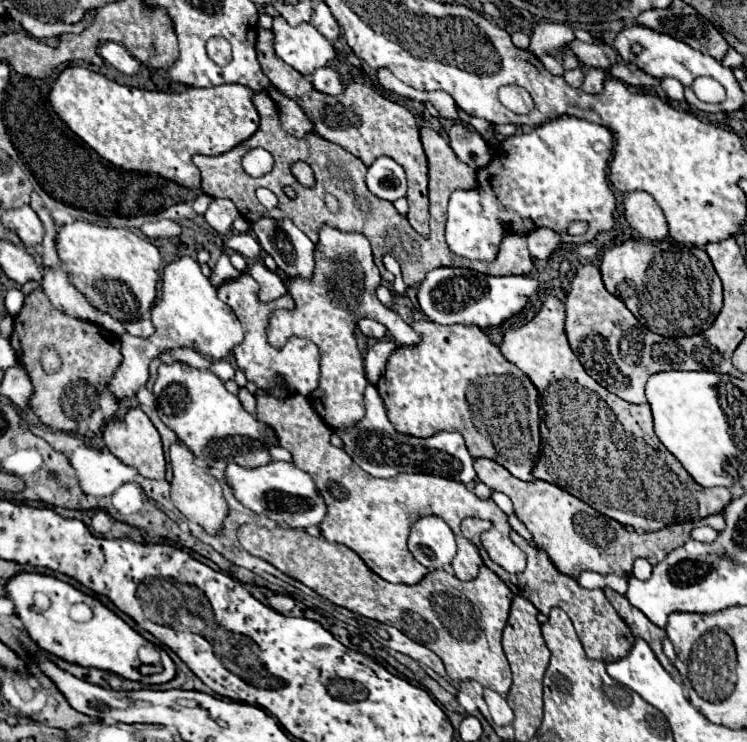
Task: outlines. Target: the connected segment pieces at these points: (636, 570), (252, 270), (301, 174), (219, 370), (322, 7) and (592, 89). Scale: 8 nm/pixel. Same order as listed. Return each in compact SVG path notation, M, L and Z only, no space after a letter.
M645 558L635 560L635 566L633 566L633 576L641 578L641 580L647 580L647 578L651 576L651 564L649 564Z
M259 260L247 264L247 268L243 272L247 272L249 276L255 276L255 280L261 286L261 296L259 298L263 302L269 302L269 300L275 300L275 298L287 294L285 282L275 272L271 272L267 266L263 266Z
M295 162L295 164L291 166L291 174L295 176L295 180L297 180L301 186L305 186L305 188L315 186L313 170L311 170L311 166L305 164L305 162Z
M211 360L209 370L211 370L215 376L219 376L223 382L225 382L225 380L233 380L233 376L235 376L235 368L233 368L227 360Z
M323 2L315 6L315 12L313 12L313 26L315 26L329 42L333 42L333 40L337 40L337 38L341 36L341 28L339 28L337 20L333 18L331 10L327 8L327 4L323 4Z
M591 68L591 70L587 72L585 82L583 82L583 86L581 86L581 88L583 88L585 92L589 92L589 94L597 94L597 92L601 92L601 90L603 90L603 82L605 82L605 78L607 78L605 70Z

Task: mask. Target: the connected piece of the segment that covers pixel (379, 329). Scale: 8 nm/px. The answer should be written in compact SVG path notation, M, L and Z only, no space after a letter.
M363 318L363 320L359 320L359 330L367 336L367 338L383 338L385 336L385 326L383 324L379 324L379 322L375 322L375 320L369 320L369 318Z

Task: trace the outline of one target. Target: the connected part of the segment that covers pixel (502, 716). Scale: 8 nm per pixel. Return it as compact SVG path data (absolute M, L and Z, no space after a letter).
M483 690L483 698L485 698L485 702L489 706L489 714L497 726L505 726L505 724L513 722L513 710L507 706L503 696L499 696L493 690Z

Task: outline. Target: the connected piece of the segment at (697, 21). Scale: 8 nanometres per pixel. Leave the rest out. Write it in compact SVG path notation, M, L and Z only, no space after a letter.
M669 6L663 10L657 8L647 10L635 20L635 24L669 34L689 44L691 48L713 56L719 62L731 48L727 40L721 36L721 32L691 6Z

